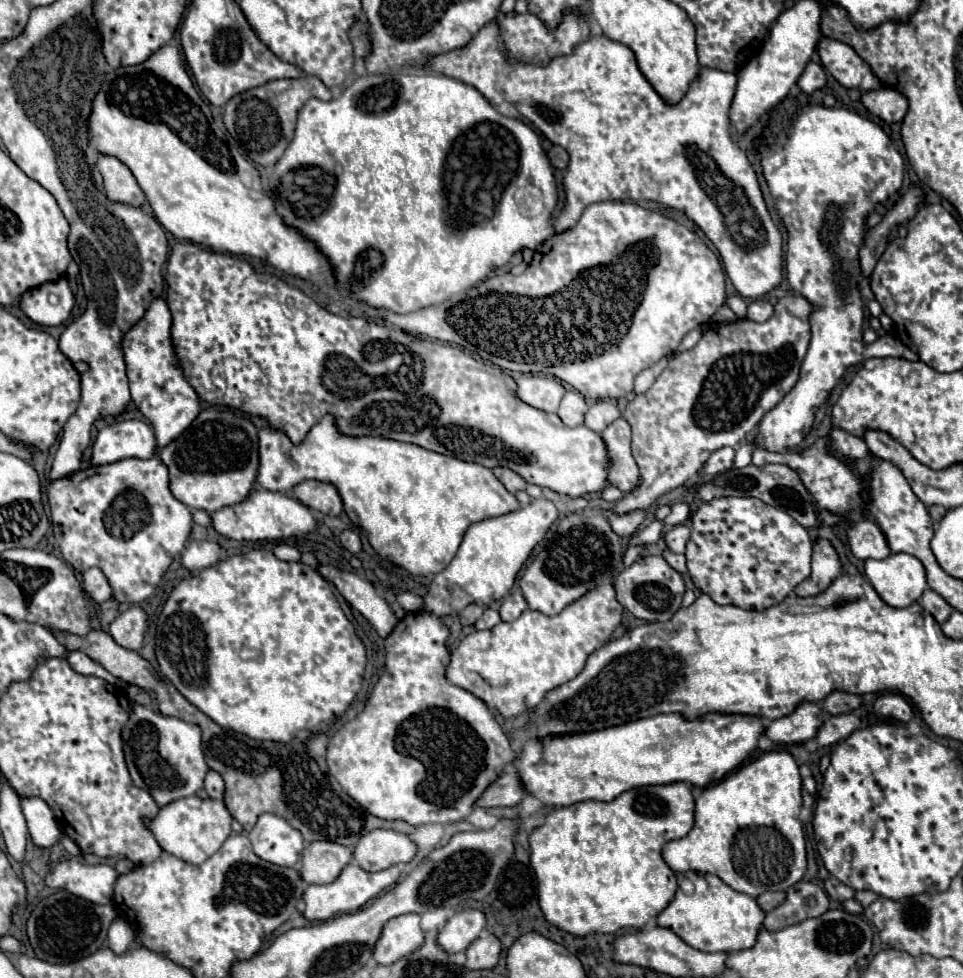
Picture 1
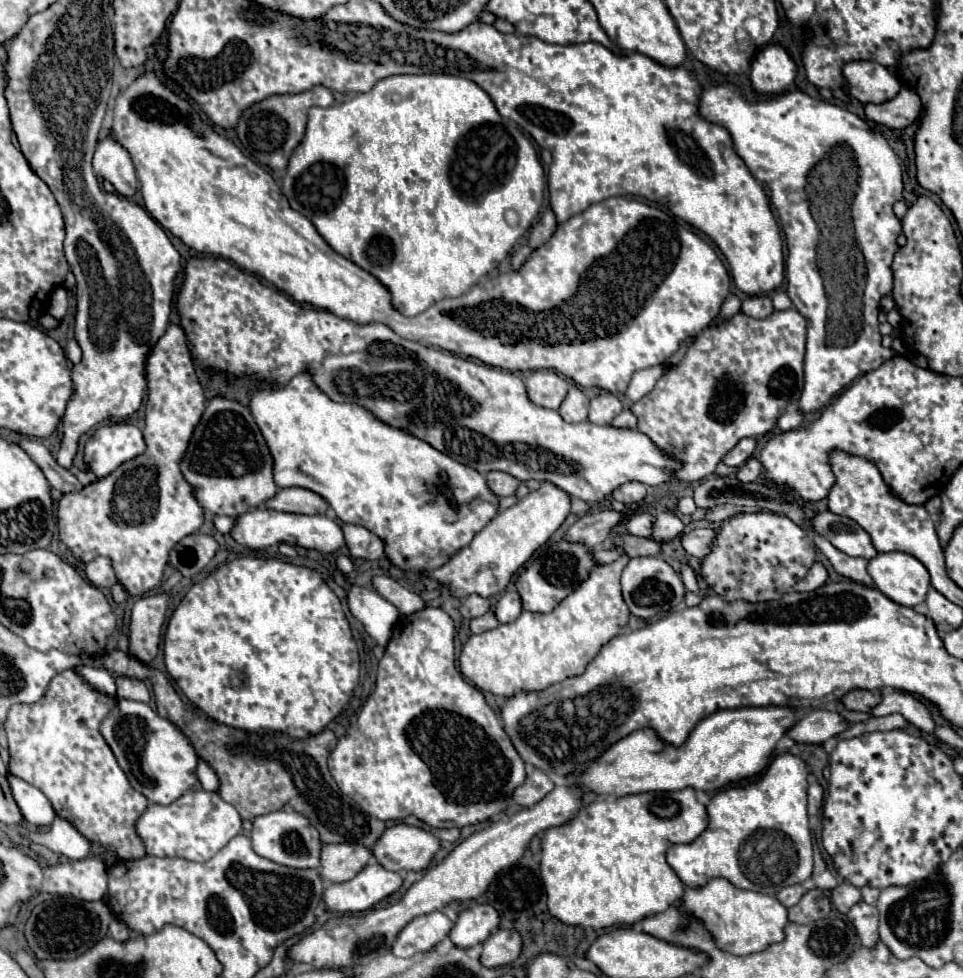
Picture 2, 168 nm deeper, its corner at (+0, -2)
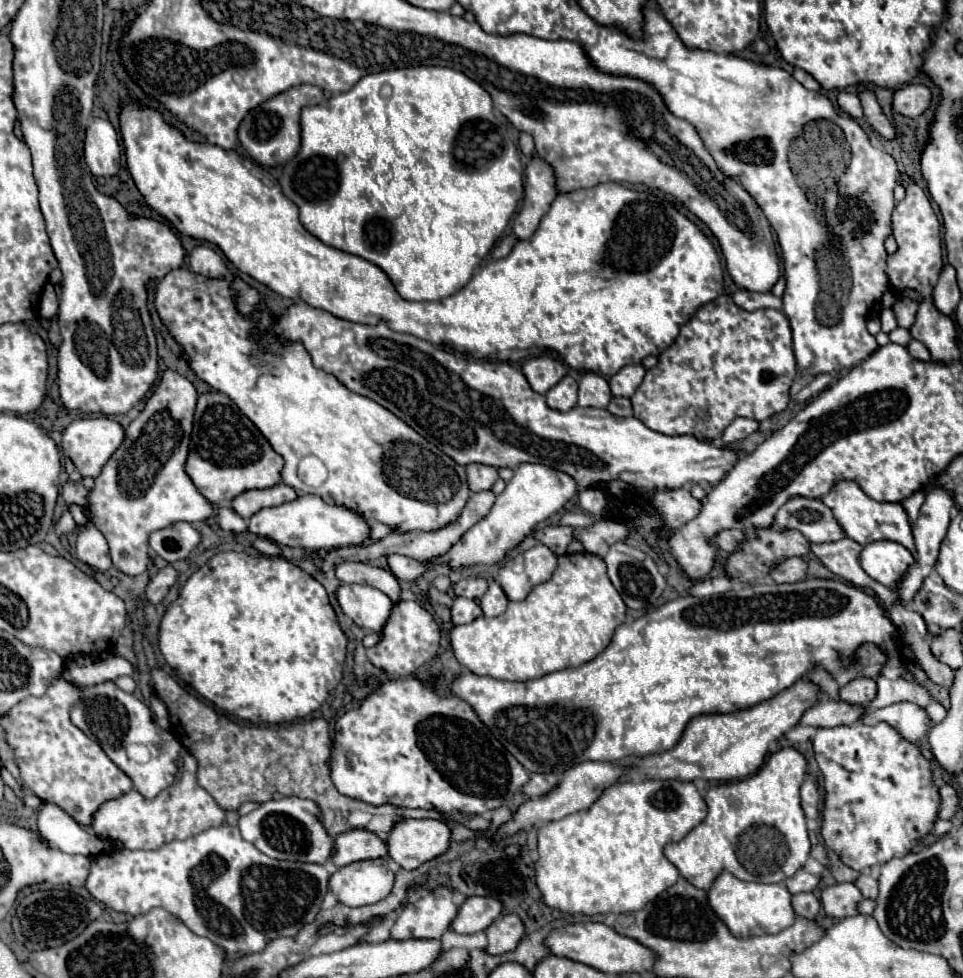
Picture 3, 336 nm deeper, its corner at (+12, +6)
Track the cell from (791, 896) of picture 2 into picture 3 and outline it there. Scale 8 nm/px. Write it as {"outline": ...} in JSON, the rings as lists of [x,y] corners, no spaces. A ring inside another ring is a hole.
{"outline":[[[801,868],[801,870],[797,870],[797,872],[795,872],[795,876],[787,878],[783,884],[787,886],[787,890],[789,890],[791,894],[799,894],[799,892],[813,892],[813,890],[817,888],[817,884],[819,884],[819,878],[817,878],[817,876],[813,876],[813,874],[809,874],[809,872],[805,872],[805,870]]]}

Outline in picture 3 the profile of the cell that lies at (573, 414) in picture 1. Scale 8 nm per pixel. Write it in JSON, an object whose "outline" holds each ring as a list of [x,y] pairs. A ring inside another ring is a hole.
{"outline":[[[565,376],[559,384],[555,384],[547,394],[547,406],[559,412],[567,412],[577,404],[577,382],[571,376]]]}

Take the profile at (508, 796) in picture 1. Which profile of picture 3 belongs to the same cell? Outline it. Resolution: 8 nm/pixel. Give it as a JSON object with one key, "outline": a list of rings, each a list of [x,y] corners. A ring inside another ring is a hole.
{"outline":[[[531,774],[529,782],[523,786],[523,794],[527,794],[529,798],[539,798],[547,794],[557,782],[559,778],[555,774]]]}

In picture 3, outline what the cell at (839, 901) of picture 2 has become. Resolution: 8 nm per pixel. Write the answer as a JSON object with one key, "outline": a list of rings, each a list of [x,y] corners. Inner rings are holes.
{"outline":[[[849,882],[825,886],[821,890],[823,908],[829,916],[835,916],[835,918],[847,918],[847,916],[857,914],[855,906],[861,900],[863,900],[863,896],[861,896],[859,888],[855,884],[849,884]]]}

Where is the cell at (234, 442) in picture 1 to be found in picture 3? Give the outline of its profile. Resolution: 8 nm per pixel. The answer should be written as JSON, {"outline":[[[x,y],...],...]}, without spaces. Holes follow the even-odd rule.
{"outline":[[[217,390],[199,396],[185,470],[207,502],[231,502],[247,490],[271,488],[281,482],[281,468],[283,458],[273,452],[263,434],[229,396]]]}

